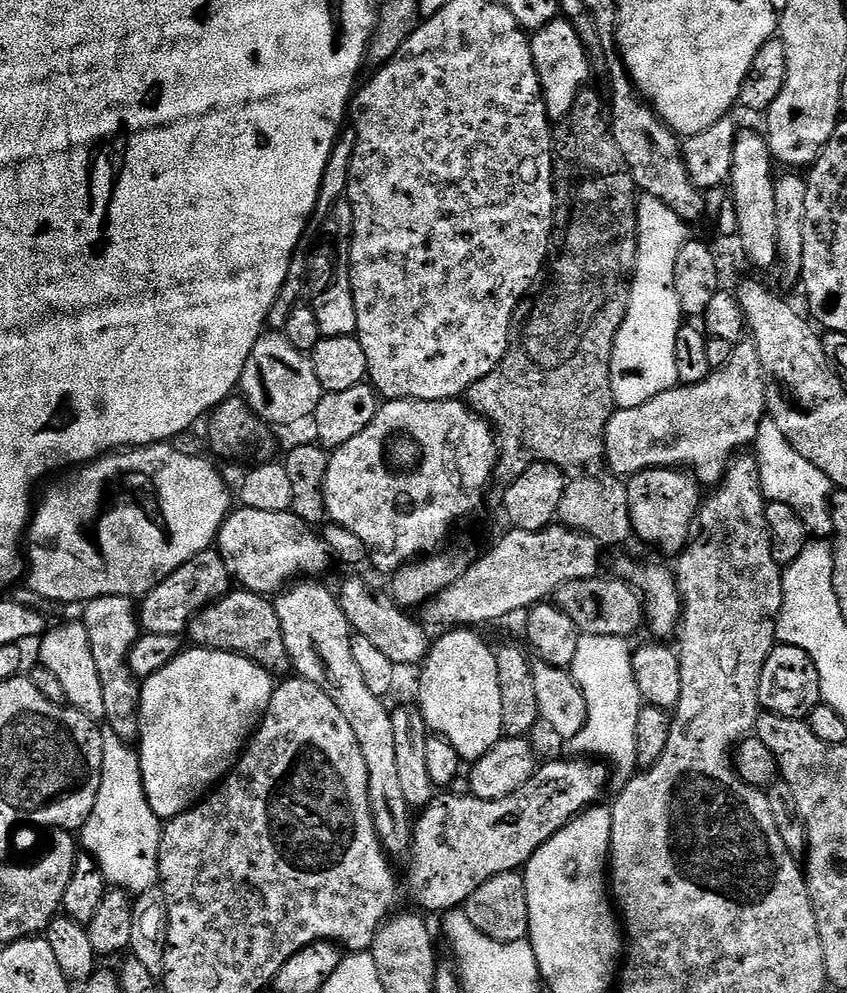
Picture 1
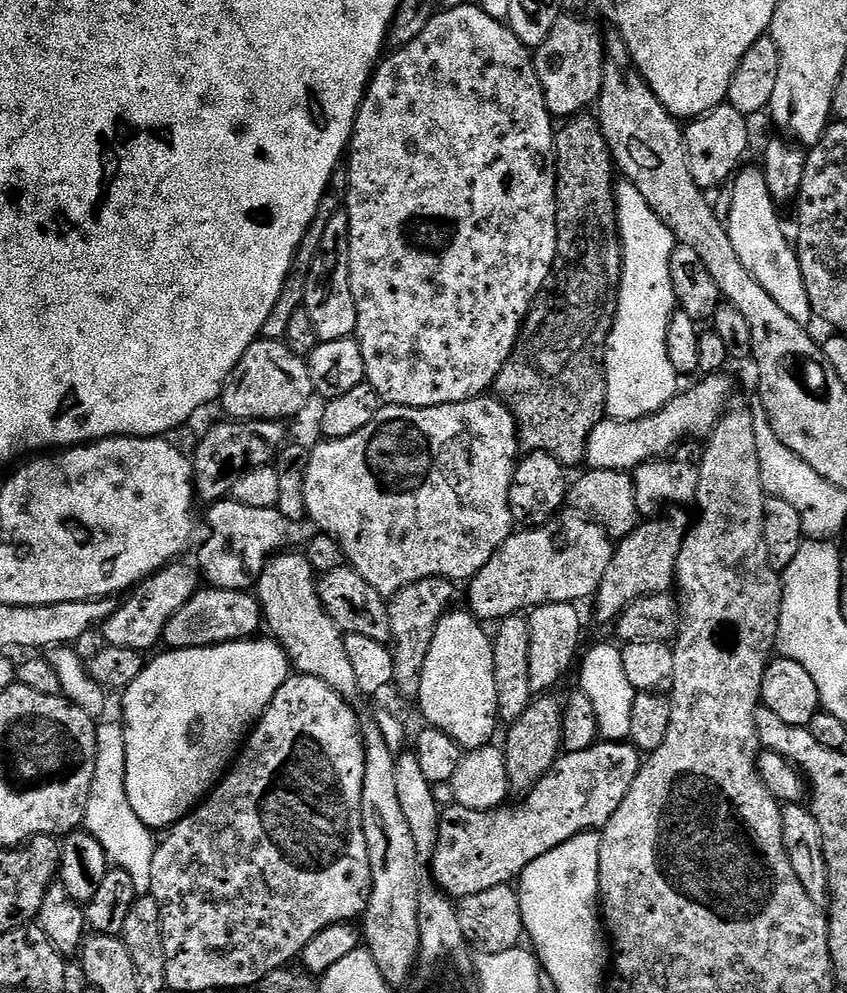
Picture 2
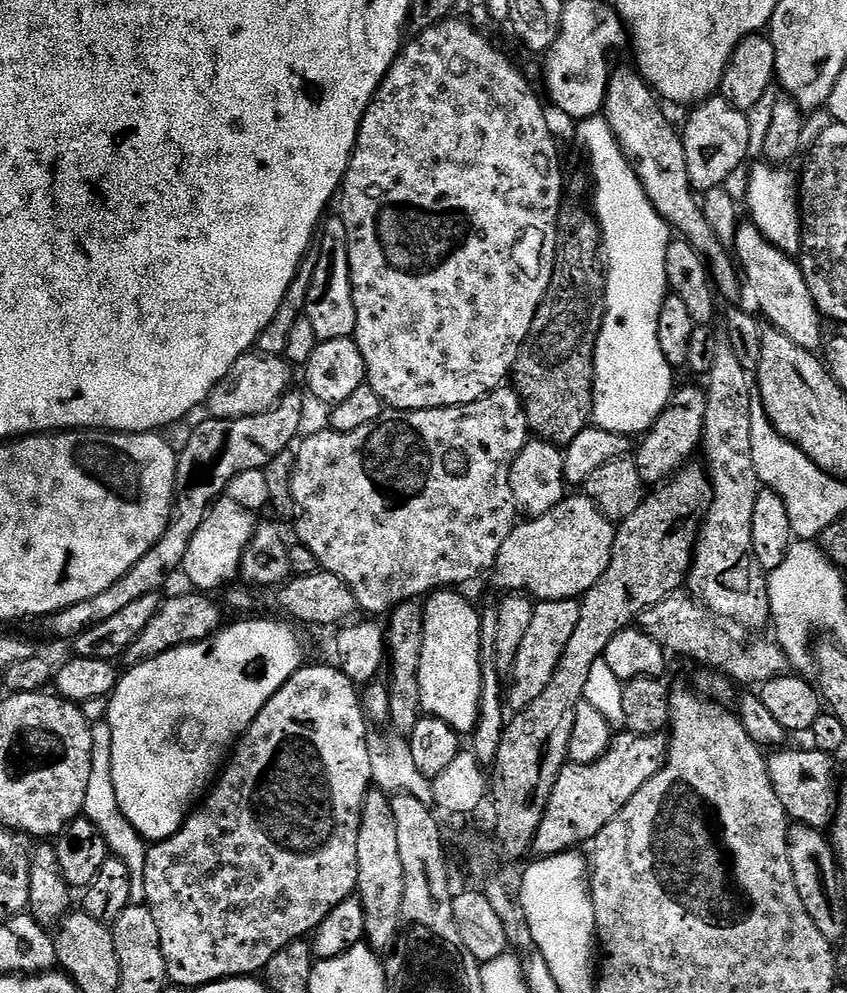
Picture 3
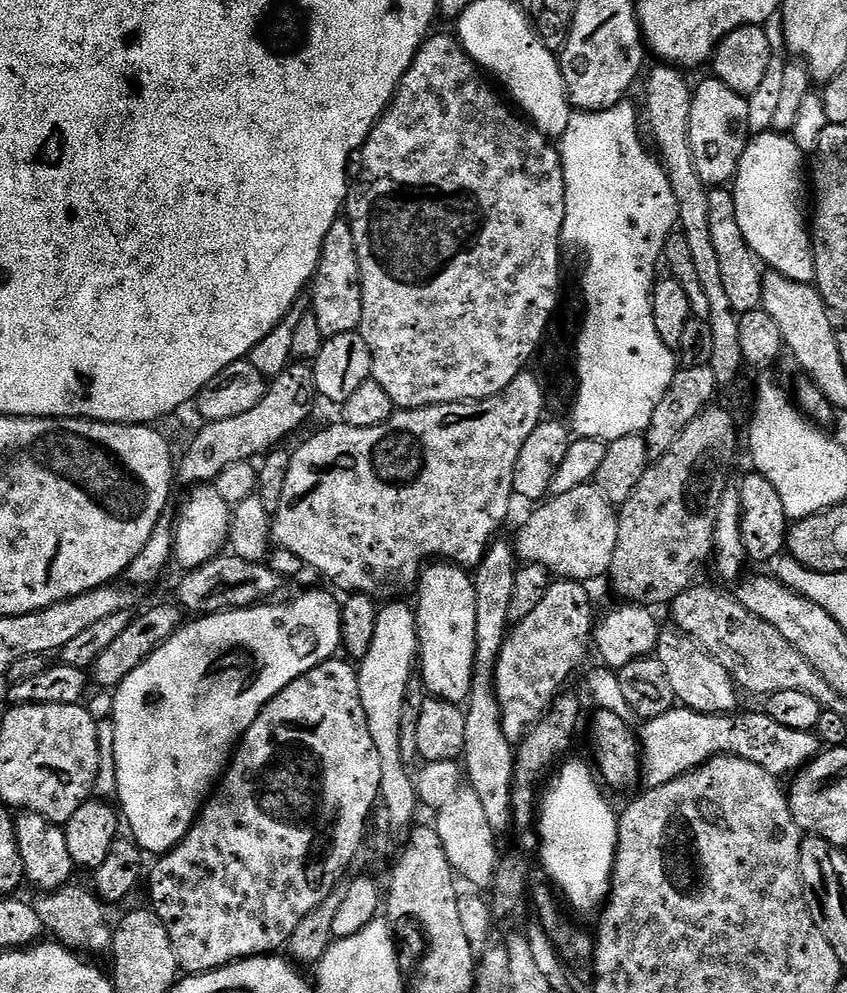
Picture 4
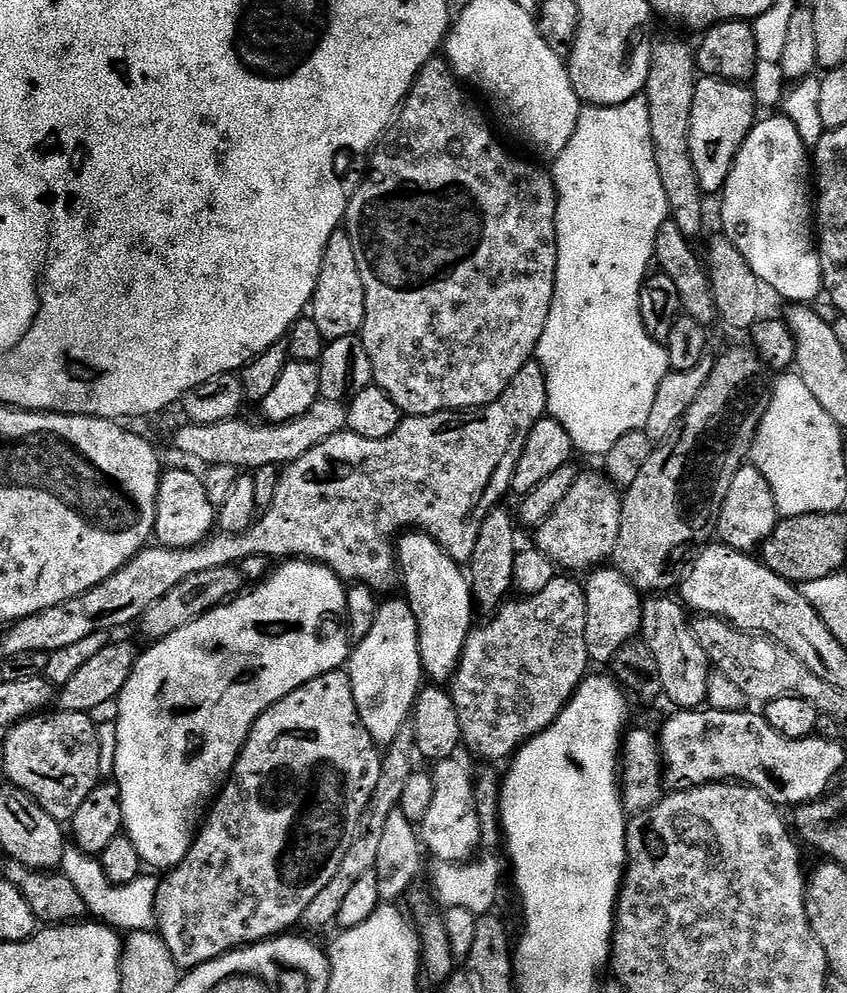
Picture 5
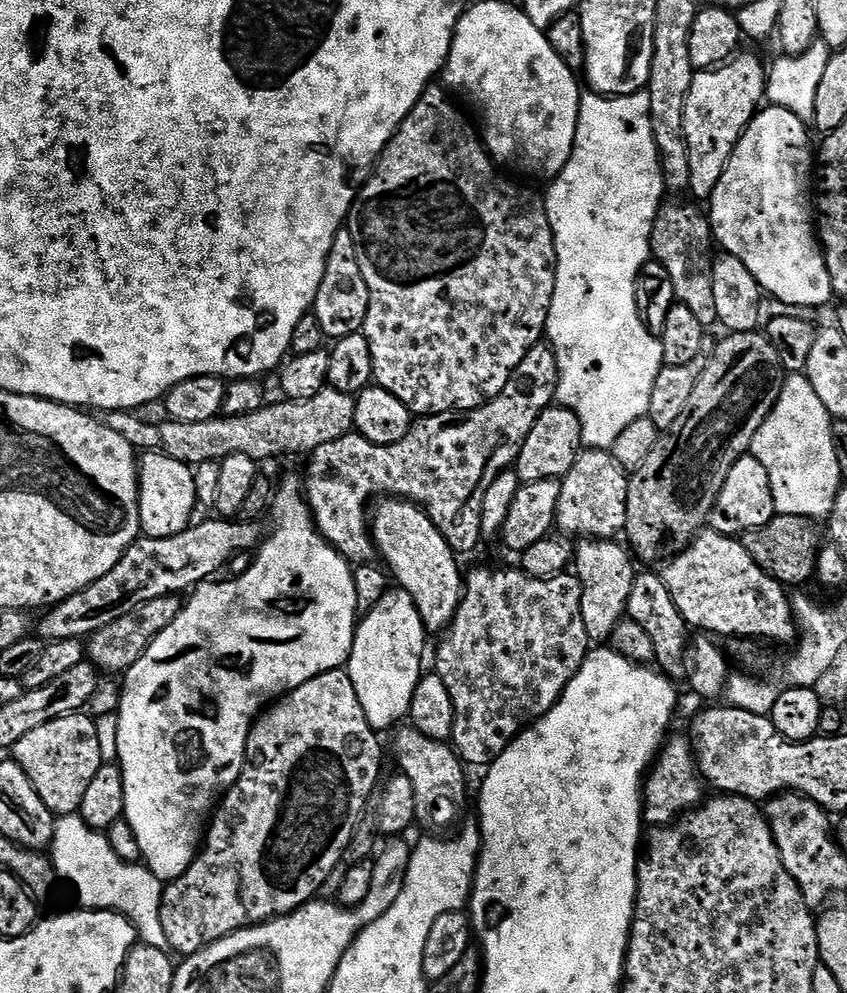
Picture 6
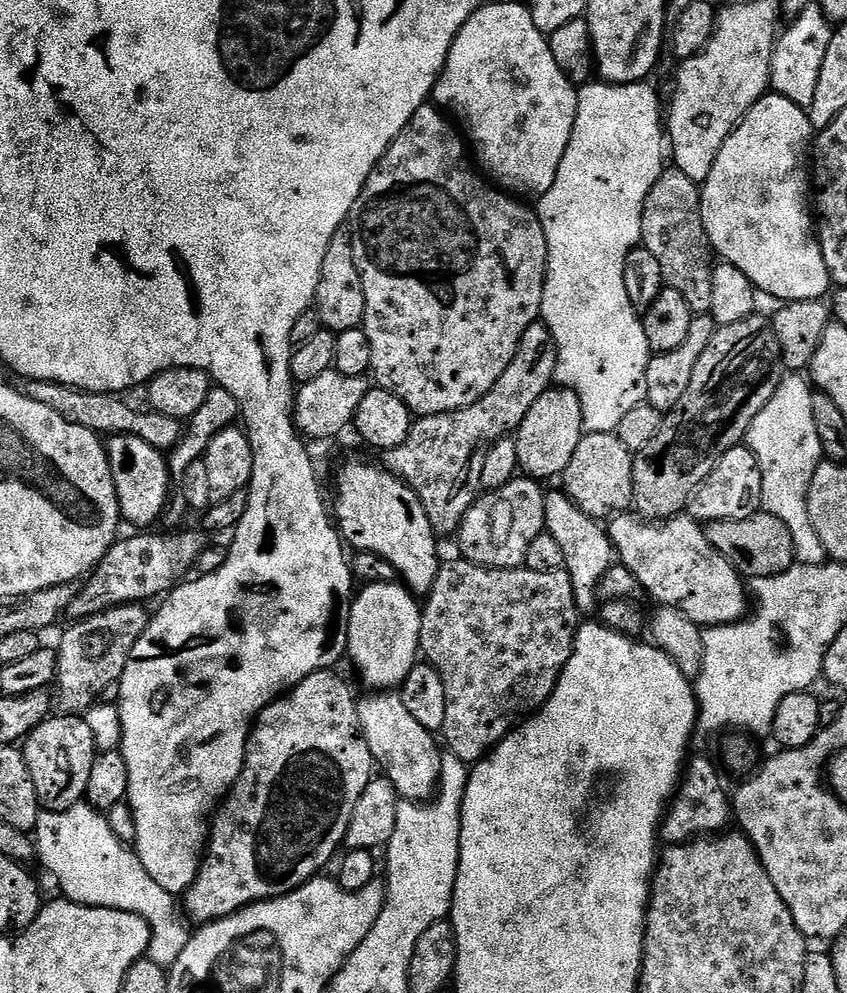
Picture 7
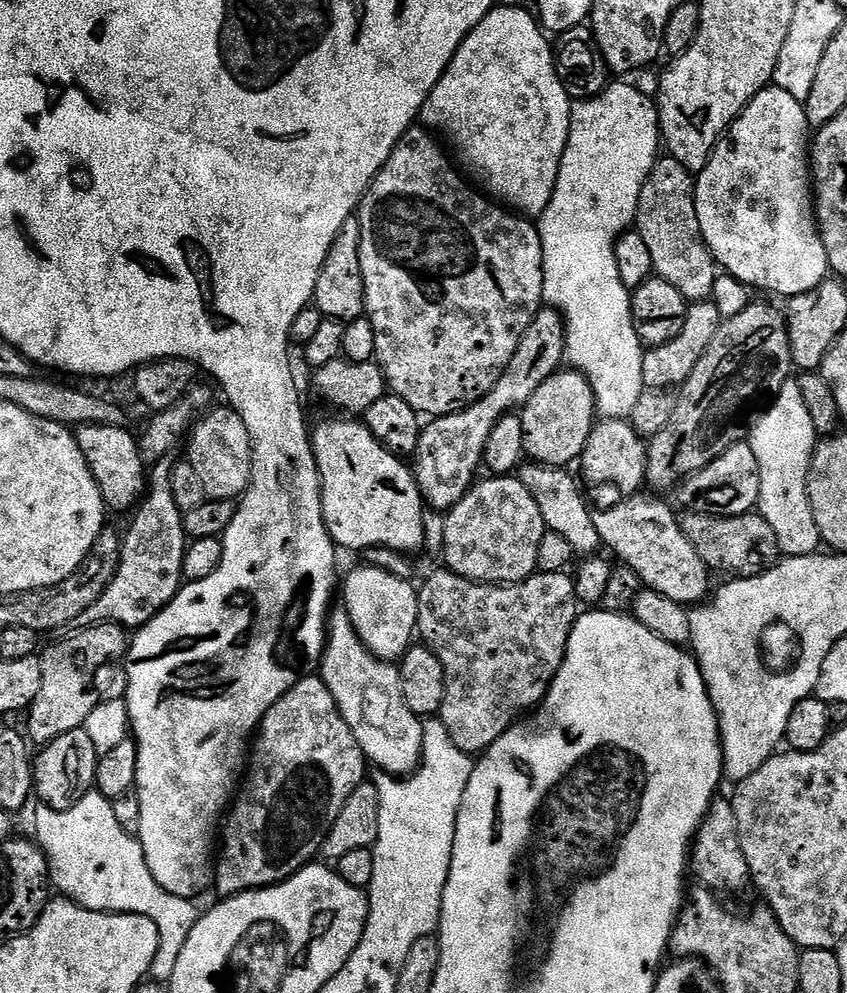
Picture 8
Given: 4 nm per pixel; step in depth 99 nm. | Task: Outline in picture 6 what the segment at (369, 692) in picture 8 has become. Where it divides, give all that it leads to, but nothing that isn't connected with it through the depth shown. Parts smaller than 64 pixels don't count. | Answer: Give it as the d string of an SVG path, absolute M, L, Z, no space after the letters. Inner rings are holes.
M404 727L399 729L401 732L397 734L392 748L396 751L396 764L400 767L397 769L410 780L410 786L414 786L416 820L422 827L432 831L429 833L447 833L444 832L447 828L457 827L456 819L460 816L460 807L468 792L468 784L464 781L465 765L445 741L426 738L426 734L417 728Z

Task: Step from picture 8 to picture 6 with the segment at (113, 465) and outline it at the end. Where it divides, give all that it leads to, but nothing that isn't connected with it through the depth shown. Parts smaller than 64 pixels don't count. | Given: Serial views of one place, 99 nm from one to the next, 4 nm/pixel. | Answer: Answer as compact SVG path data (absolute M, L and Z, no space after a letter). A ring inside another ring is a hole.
M144 452L138 460L140 474L140 531L150 538L170 538L187 530L193 523L198 501L194 490L195 471L189 465L170 458L164 452Z

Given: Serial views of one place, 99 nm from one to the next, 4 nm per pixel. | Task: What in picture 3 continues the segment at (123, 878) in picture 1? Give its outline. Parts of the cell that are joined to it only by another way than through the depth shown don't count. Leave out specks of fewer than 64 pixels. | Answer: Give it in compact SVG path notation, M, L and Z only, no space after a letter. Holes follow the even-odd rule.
M106 722L92 724L92 761L90 762L90 782L86 786L86 802L83 815L88 817L98 830L102 830L102 838L106 838L106 846L109 853L117 856L126 866L130 866L132 875L132 903L144 904L146 901L146 882L144 871L146 870L146 858L149 845L143 836L130 826L126 814L118 806L118 794L114 790L114 766L112 765L112 727Z

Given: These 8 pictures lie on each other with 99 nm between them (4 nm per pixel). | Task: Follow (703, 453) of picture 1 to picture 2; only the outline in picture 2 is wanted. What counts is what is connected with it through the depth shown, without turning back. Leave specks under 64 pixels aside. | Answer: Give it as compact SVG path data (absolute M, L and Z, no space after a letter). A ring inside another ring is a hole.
M728 374L704 376L693 388L681 391L662 410L646 418L633 420L614 420L605 418L600 421L588 439L586 464L589 469L618 470L631 473L639 464L648 460L663 458L691 436L707 438L714 426L724 417L730 407L732 380Z

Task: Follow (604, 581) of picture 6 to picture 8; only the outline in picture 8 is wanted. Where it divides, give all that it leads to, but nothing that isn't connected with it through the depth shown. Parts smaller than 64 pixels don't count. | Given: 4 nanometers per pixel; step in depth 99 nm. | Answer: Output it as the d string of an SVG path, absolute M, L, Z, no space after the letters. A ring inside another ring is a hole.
M535 462L521 463L518 469L518 479L530 494L534 494L534 502L538 502L538 510L542 510L544 527L554 534L562 534L566 542L570 542L573 553L583 558L601 551L598 526L594 526L593 509L588 509L584 501L584 492L580 489L581 481L571 476L568 468L551 468Z

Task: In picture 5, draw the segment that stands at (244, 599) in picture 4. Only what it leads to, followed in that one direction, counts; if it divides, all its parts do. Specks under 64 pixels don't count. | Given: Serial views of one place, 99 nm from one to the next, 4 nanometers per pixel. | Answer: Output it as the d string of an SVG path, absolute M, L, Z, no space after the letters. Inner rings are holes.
M239 567L215 568L214 570L202 570L202 574L190 574L186 582L178 582L174 590L162 594L158 602L146 606L146 610L140 615L138 629L148 642L165 640L174 630L194 622L204 612L216 608L220 604L227 604L229 600L241 595L246 581Z

